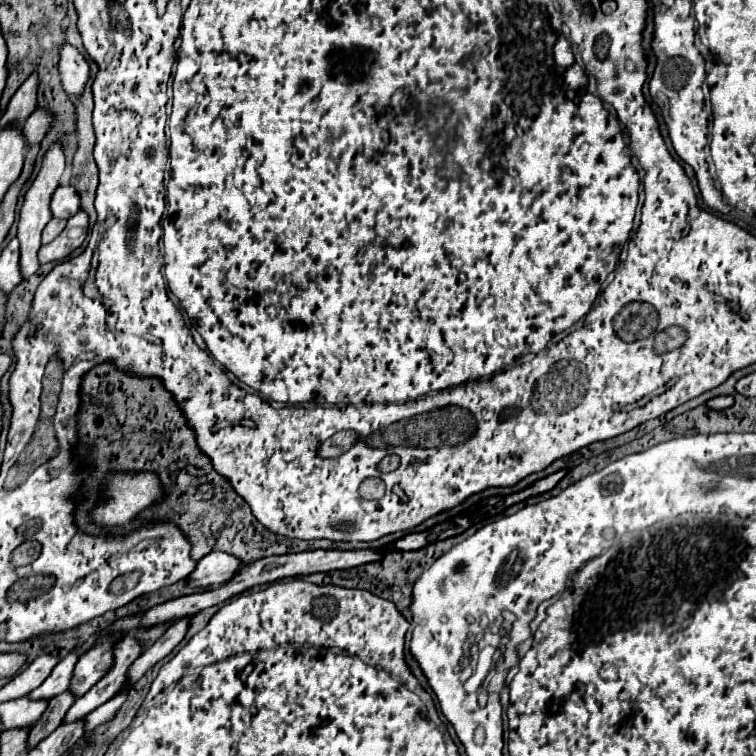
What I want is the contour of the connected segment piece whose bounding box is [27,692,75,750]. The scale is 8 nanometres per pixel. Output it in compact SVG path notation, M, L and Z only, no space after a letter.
M63 692L63 694L49 700L43 716L35 724L31 724L31 728L29 728L29 736L27 736L29 750L35 748L43 738L47 738L61 724L65 712L71 708L73 702L75 702L75 698L69 692Z

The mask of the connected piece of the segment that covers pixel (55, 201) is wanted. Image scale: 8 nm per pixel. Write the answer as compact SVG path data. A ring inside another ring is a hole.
M59 186L51 196L51 214L55 218L71 218L79 212L79 194L73 186Z

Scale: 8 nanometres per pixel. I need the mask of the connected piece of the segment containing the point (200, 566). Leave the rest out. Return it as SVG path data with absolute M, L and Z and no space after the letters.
M209 552L197 562L195 570L187 576L187 586L189 588L221 586L229 578L233 578L239 568L241 568L241 562L237 562L235 556L229 556L225 552Z

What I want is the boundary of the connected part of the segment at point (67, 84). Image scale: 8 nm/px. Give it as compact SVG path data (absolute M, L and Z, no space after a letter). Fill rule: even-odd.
M69 42L59 44L59 76L67 94L81 94L89 78L89 64Z

